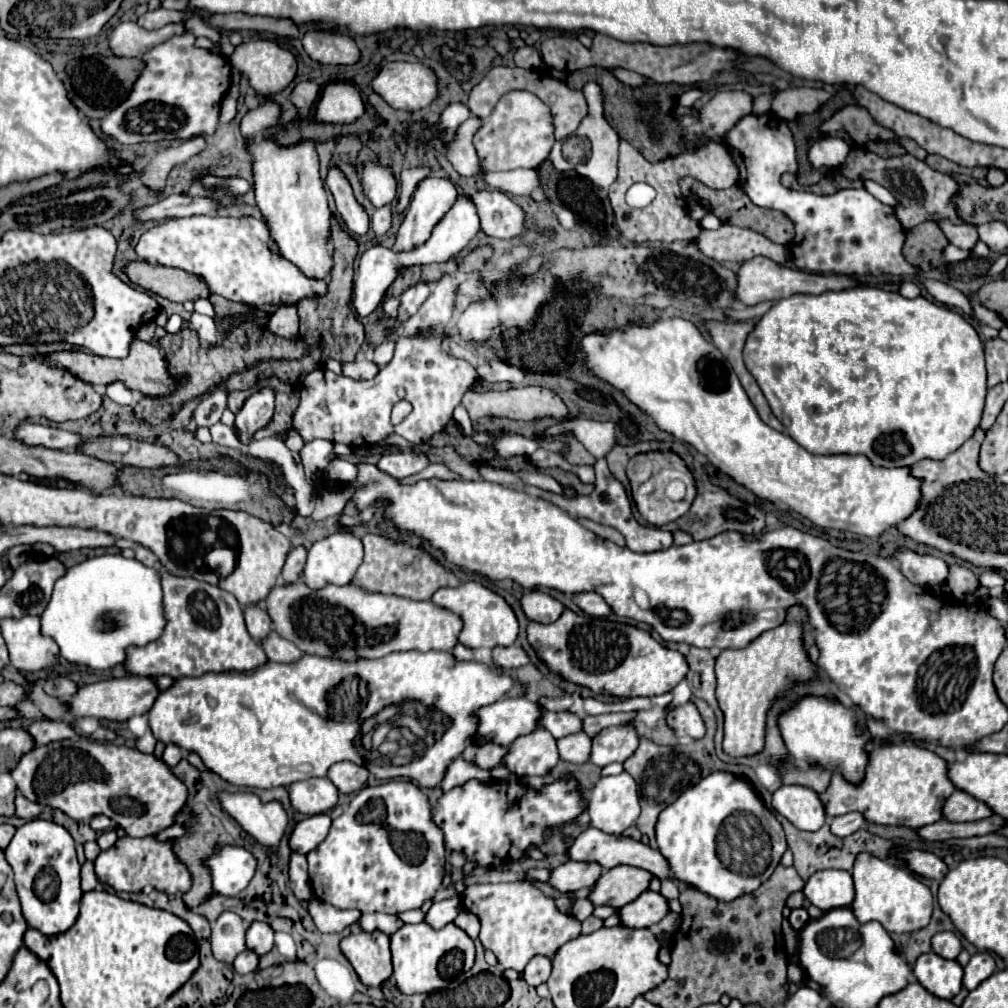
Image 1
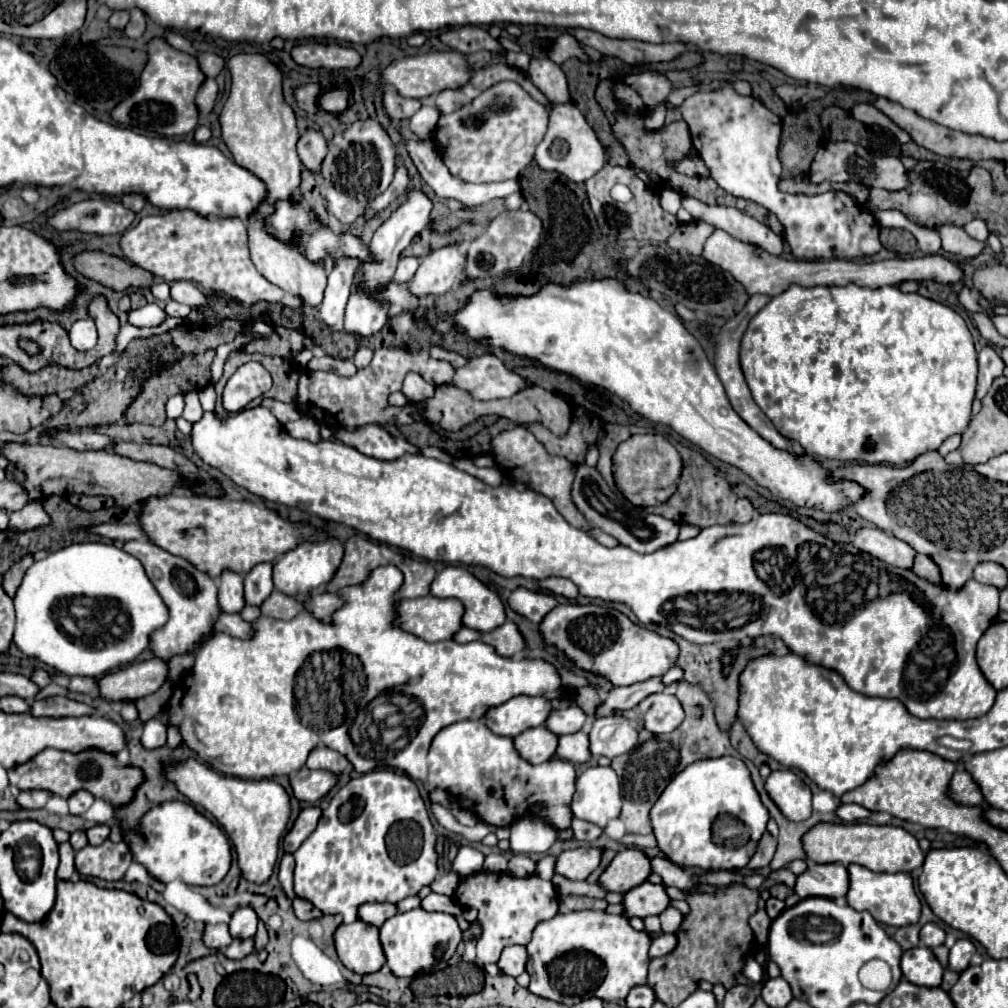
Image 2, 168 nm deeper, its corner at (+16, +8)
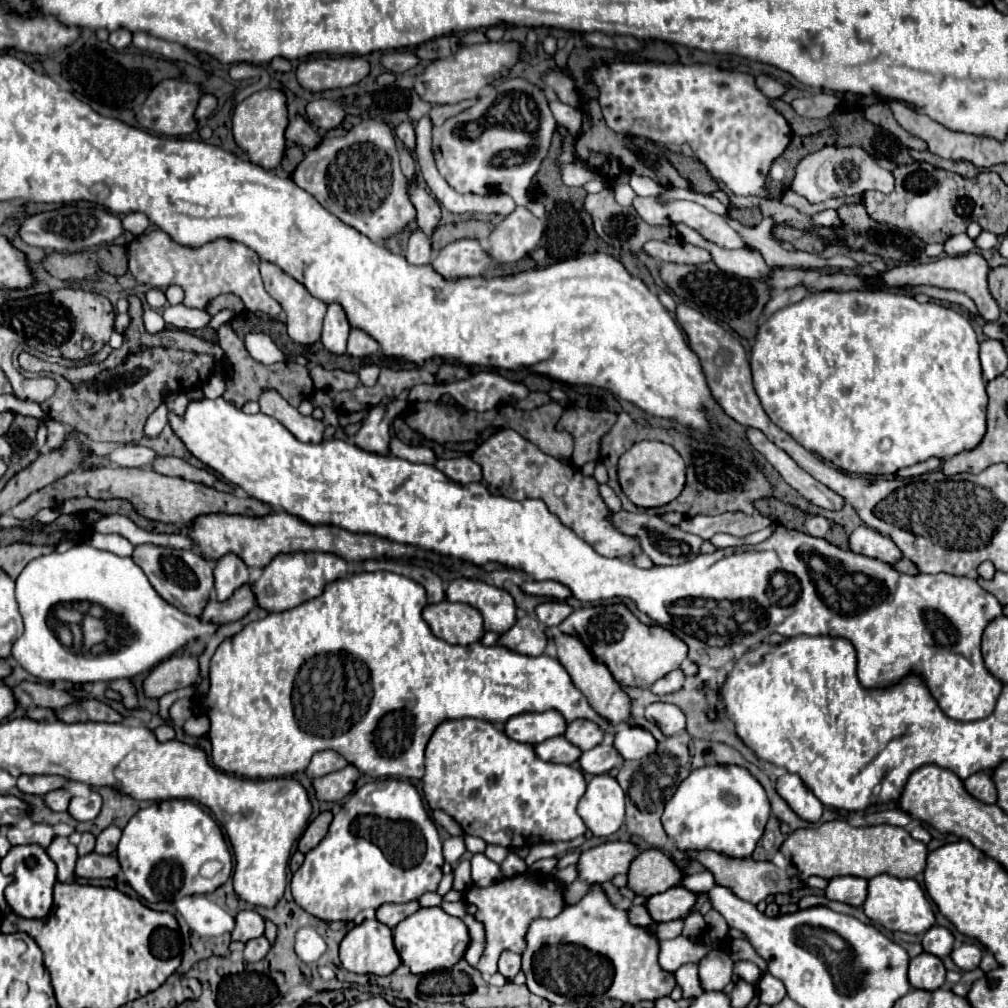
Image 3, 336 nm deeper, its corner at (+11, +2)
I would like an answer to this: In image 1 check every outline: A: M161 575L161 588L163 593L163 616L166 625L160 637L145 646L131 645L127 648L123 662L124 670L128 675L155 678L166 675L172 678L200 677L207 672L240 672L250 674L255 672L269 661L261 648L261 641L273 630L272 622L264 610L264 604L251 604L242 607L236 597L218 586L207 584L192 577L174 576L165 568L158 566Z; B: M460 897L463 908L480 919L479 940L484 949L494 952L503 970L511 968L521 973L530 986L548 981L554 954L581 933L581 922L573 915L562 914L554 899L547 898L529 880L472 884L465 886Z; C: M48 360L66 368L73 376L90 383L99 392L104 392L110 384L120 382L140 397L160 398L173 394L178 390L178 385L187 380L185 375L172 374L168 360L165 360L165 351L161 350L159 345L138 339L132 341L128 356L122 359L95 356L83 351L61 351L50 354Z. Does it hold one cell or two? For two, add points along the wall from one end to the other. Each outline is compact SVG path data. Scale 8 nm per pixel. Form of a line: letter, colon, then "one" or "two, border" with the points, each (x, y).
A: two, border (243, 607), (242, 611), (247, 632), (260, 644)
B: two, border (551, 959), (547, 955), (538, 954), (520, 972)
C: one

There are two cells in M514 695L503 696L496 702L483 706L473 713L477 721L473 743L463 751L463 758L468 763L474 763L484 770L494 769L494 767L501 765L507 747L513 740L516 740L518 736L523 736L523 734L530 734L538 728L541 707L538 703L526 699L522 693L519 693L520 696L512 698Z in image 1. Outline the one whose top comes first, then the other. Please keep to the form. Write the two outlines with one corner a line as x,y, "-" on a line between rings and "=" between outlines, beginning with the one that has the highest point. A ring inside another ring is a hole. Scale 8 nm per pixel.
522,693
512,698
514,695
503,696
473,713
477,721
473,741
508,747
518,736
530,734
538,728
541,707
=
473,741
463,751
463,758
468,763
474,763
484,770
494,769
501,765
501,760
507,752
507,747
491,742
478,743

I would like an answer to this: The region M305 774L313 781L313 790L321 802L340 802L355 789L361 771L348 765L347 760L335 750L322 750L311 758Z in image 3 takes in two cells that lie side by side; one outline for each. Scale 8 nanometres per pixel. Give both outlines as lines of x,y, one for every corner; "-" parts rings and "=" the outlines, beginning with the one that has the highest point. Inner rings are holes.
322,750
322,752
315,753
311,758
305,774
313,779
326,776
326,774
331,774
331,772
337,772
337,770
343,770
347,766
347,760
339,752
335,752
335,750
=
348,765
343,770
313,778
312,785
317,800
343,803
344,799
354,791
355,782
361,775
361,771
357,770
355,766

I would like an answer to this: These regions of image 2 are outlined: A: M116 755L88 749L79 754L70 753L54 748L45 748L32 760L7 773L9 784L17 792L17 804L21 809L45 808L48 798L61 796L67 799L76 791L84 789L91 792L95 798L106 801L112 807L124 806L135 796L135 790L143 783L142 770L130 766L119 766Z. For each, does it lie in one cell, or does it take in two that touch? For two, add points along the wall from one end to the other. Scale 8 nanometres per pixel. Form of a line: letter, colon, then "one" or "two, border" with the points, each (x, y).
A: two, border (18, 791), (46, 789), (52, 794)

